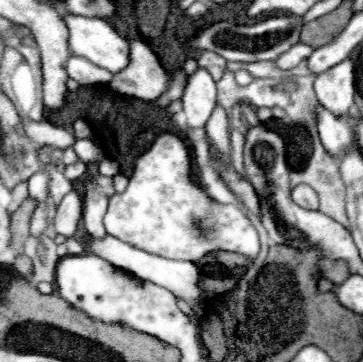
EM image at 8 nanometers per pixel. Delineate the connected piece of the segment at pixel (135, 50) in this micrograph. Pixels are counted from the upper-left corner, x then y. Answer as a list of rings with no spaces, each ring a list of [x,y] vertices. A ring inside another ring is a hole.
[[[130,41],[130,63],[108,83],[112,91],[140,101],[156,101],[168,89],[170,77],[152,49],[142,41]]]

